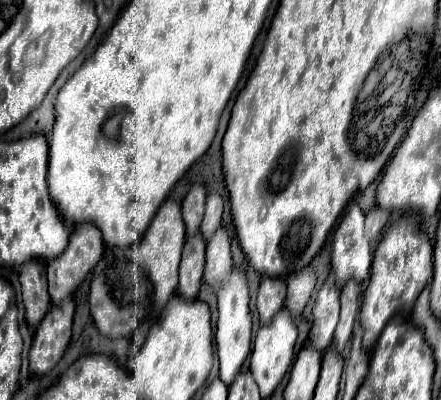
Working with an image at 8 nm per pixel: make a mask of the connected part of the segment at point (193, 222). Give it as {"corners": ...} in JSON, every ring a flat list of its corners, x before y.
{"corners":[[193,184,183,200,183,222,187,228,187,236,199,232,203,210,205,210,205,188,201,184]]}

